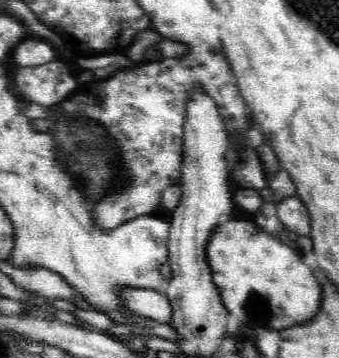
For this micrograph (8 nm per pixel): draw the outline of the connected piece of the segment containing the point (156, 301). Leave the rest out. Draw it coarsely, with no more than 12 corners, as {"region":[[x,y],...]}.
{"region":[[127,288],[117,294],[129,312],[170,325],[165,293]]}

